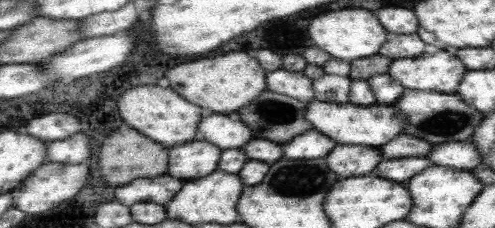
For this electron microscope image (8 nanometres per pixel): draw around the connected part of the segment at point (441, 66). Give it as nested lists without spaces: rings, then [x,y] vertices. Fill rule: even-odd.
[[[446,49],[436,55],[424,53],[414,59],[394,59],[387,74],[405,89],[457,93],[462,75],[469,71],[469,67],[458,59]]]

